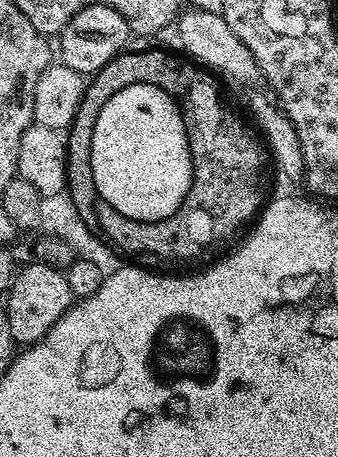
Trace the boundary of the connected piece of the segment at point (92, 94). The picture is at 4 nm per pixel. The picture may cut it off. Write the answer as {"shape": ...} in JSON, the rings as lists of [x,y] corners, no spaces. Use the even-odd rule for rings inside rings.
{"shape":[[[126,49],[117,55],[103,69],[99,69],[86,82],[83,101],[79,101],[79,109],[71,121],[65,137],[67,145],[67,161],[73,165],[87,165],[91,163],[91,137],[95,133],[95,121],[99,121],[99,113],[103,110],[103,105],[115,97],[122,89],[127,89],[127,85],[142,83],[143,85],[155,85],[159,89],[166,91],[174,103],[180,105],[181,98],[181,67],[185,67],[188,58],[180,54],[172,55],[169,51],[132,51]]]}

